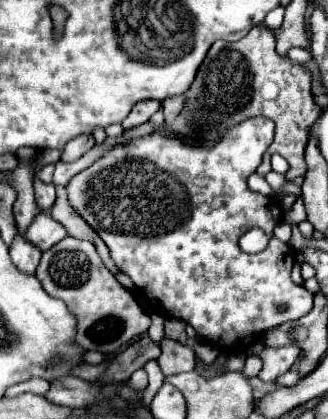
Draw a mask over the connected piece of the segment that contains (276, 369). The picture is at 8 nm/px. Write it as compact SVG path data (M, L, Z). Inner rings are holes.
M296 345L288 347L264 347L258 357L264 361L262 371L258 373L258 379L264 383L276 381L280 375L290 371L294 361L300 357L300 349Z

